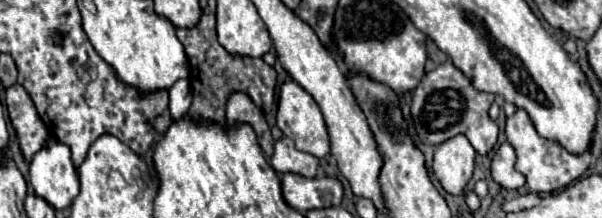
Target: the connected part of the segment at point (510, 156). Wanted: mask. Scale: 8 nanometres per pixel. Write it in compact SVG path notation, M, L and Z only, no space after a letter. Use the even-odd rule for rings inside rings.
M510 142L500 144L500 148L492 158L492 178L508 190L518 190L526 184L526 178L516 170L514 164L516 164L516 152L512 144Z

